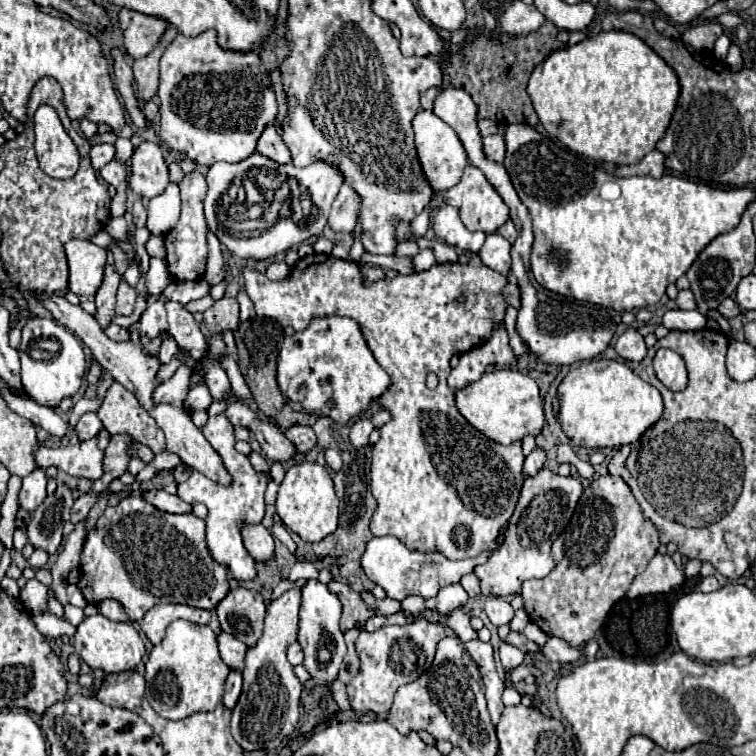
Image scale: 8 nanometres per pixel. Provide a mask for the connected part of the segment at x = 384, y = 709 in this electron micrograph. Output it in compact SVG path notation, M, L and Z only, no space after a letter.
M420 617L406 625L384 625L372 633L360 631L360 637L356 639L360 671L346 687L352 709L372 711L378 717L386 717L398 687L416 681L432 665L436 645L444 635L442 623L432 623Z

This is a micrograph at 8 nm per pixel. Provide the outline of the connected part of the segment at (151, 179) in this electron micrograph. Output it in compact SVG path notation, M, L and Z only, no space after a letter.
M140 143L134 147L134 153L130 157L130 187L136 191L142 199L152 199L156 195L162 195L168 187L168 167L162 157L162 149L158 143Z

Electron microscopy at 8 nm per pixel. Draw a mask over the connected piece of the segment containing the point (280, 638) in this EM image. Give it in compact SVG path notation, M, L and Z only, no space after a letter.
M290 589L282 597L270 603L264 633L254 647L248 649L244 659L244 687L242 695L232 709L230 733L244 751L266 749L274 751L284 745L284 741L294 733L300 719L300 693L302 683L294 675L294 667L286 659L286 649L296 641L300 611L300 589Z

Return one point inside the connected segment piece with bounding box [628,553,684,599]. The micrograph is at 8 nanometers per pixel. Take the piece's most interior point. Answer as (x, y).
(661, 575)

